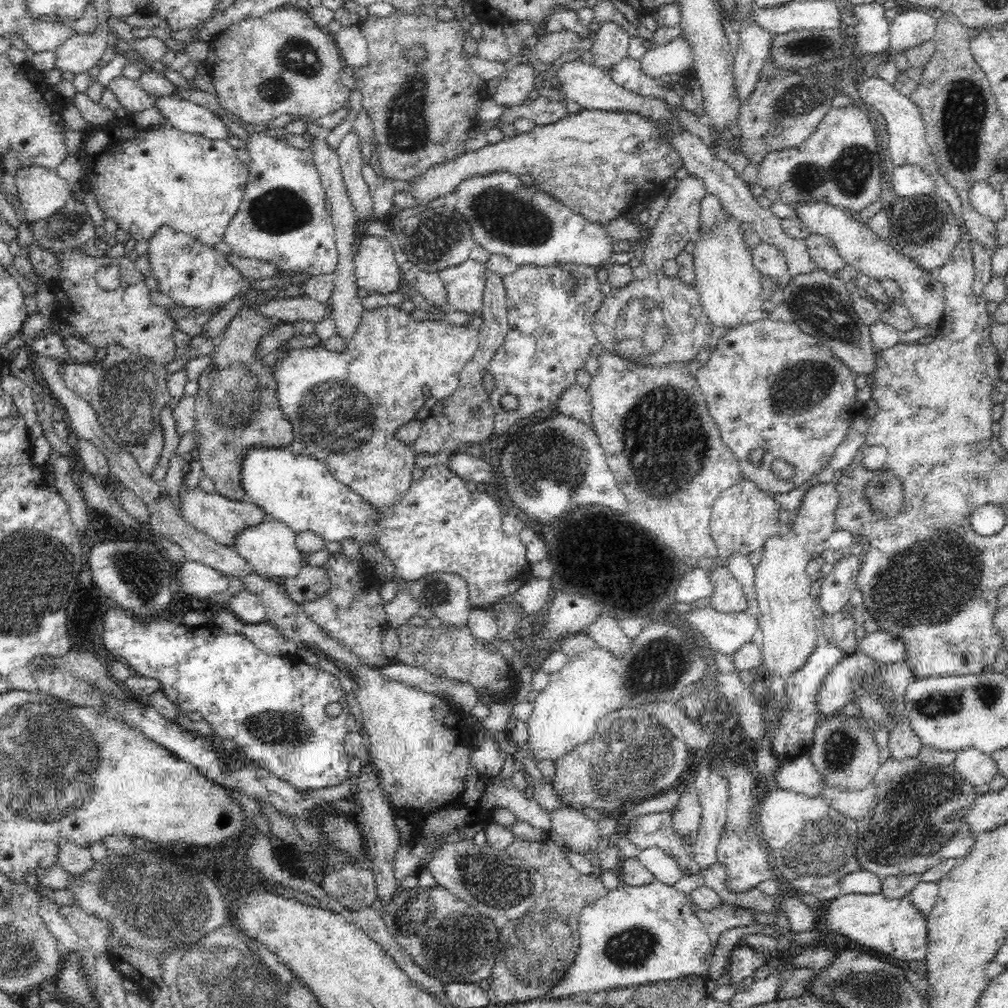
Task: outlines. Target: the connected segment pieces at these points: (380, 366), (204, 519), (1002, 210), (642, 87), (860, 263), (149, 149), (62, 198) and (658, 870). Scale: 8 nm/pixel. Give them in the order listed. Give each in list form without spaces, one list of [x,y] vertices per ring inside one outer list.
[[[382,306],[378,310],[365,310],[359,320],[357,329],[354,334],[347,338],[346,349],[342,352],[330,351],[324,348],[324,346],[316,345],[312,348],[302,349],[290,349],[286,354],[283,354],[282,360],[276,363],[274,366],[274,375],[276,378],[276,391],[278,391],[278,403],[280,408],[284,411],[286,418],[293,424],[293,435],[296,440],[301,440],[304,444],[304,454],[311,456],[312,458],[318,458],[323,460],[330,469],[332,476],[340,481],[342,484],[349,486],[354,493],[360,495],[364,501],[372,503],[373,508],[379,512],[379,516],[382,516],[388,508],[392,508],[394,503],[397,503],[404,494],[407,493],[407,488],[414,480],[417,472],[414,467],[414,449],[412,445],[405,444],[396,439],[396,430],[400,426],[404,426],[410,420],[416,419],[416,412],[422,408],[424,404],[424,392],[422,388],[426,386],[431,390],[431,396],[441,400],[450,396],[452,392],[458,388],[460,383],[460,374],[462,368],[466,365],[466,362],[470,362],[474,356],[478,346],[479,332],[483,325],[482,314],[473,314],[472,320],[466,324],[466,326],[452,326],[444,321],[435,320],[415,320],[408,312],[399,310],[396,306]]]
[[[182,482],[179,496],[184,521],[193,526],[198,532],[203,532],[208,538],[224,546],[234,547],[236,536],[242,530],[258,526],[258,524],[268,520],[264,510],[261,510],[258,505],[250,502],[248,499],[242,502],[228,500],[225,496],[219,495],[216,492],[212,494],[204,492],[198,484],[196,484],[194,490],[189,490],[189,488],[183,486]]]
[[[988,182],[974,183],[967,195],[975,211],[988,223],[998,222],[1007,213],[1001,191],[993,189]]]
[[[630,57],[618,62],[610,72],[612,80],[626,90],[640,96],[653,96],[665,100],[670,107],[683,108],[682,93],[677,89],[664,87],[661,79],[652,78],[640,71],[640,60]]]
[[[798,202],[794,209],[796,209],[796,216],[800,217],[810,232],[828,238],[841,258],[856,271],[878,281],[894,280],[901,290],[906,309],[916,321],[916,326],[930,326],[943,319],[944,284],[939,279],[934,280],[931,272],[923,270],[914,260],[896,251],[888,241],[880,240],[877,235],[874,235],[874,231],[866,224],[862,225],[860,220],[850,215],[850,212],[834,208],[824,202]]]
[[[124,116],[99,127],[93,126],[93,128],[85,133],[83,147],[78,152],[78,156],[84,170],[81,190],[91,190],[95,194],[97,205],[105,216],[112,218],[118,229],[123,230],[128,236],[134,238],[136,243],[142,239],[150,241],[150,238],[155,236],[155,232],[158,232],[162,226],[166,226],[178,232],[191,235],[196,241],[200,241],[202,245],[215,248],[216,244],[223,242],[227,227],[230,225],[232,218],[234,218],[238,206],[240,206],[240,200],[242,200],[246,184],[248,184],[248,168],[242,164],[242,160],[238,159],[236,149],[230,146],[227,141],[208,140],[203,136],[182,132],[181,130],[176,130],[176,127],[168,122],[154,125],[153,127],[142,128],[134,123],[131,116]]]
[[[22,166],[15,176],[18,200],[28,222],[36,222],[51,217],[70,200],[71,187],[56,169],[41,166]]]
[[[654,846],[646,848],[639,853],[637,858],[642,865],[652,872],[656,881],[670,888],[673,888],[674,884],[682,878],[682,871],[678,867],[676,858],[660,848]]]

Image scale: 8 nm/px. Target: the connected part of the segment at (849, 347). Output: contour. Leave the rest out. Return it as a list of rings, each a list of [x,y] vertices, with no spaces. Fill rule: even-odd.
[[[822,269],[814,270],[811,274],[792,278],[789,285],[782,289],[784,304],[788,307],[790,313],[792,313],[792,317],[794,317],[793,322],[802,331],[815,336],[820,343],[831,348],[833,354],[850,368],[852,375],[856,378],[860,374],[870,376],[875,372],[877,352],[872,344],[869,326],[860,321],[856,310],[853,308],[854,295],[852,294],[852,290],[850,286],[845,285],[842,280],[837,278],[835,272],[826,272]]]

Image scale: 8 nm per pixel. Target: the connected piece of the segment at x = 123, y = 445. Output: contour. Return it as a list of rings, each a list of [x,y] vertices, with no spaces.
[[[110,344],[107,347],[107,352],[106,358],[100,360],[100,362],[83,364],[70,361],[64,362],[62,379],[64,379],[64,383],[70,390],[90,402],[96,411],[96,415],[98,415],[98,421],[100,421],[102,429],[118,443],[120,449],[132,453],[136,462],[139,462],[139,466],[143,469],[143,473],[150,475],[160,458],[164,444],[160,411],[173,397],[166,386],[168,372],[164,365],[160,365],[148,357],[136,354],[119,344]]]

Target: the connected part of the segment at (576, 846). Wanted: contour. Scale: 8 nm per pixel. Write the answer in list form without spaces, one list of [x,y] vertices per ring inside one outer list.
[[[564,806],[549,812],[549,815],[551,827],[571,851],[586,856],[600,850],[598,844],[603,840],[598,835],[596,822],[584,813]]]

